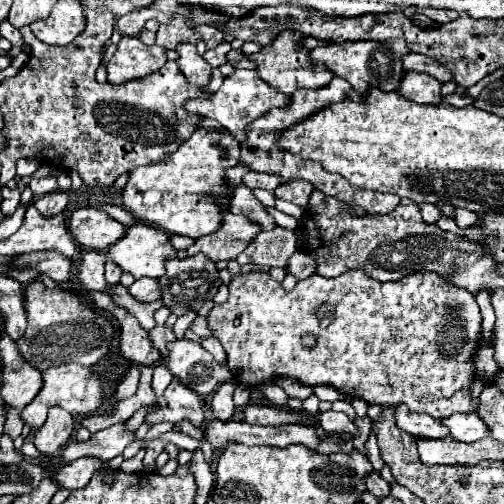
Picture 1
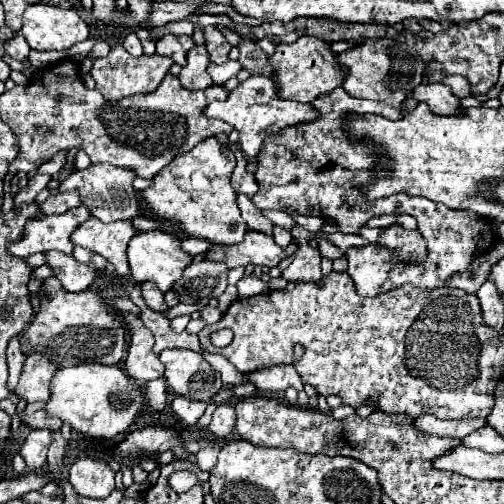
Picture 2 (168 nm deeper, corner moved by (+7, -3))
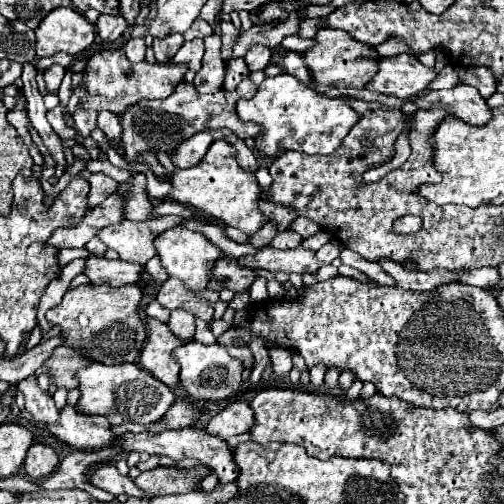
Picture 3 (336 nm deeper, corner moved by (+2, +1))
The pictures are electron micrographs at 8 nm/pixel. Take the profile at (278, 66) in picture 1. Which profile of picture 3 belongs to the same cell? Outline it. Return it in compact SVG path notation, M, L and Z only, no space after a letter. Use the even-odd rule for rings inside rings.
M330 27L318 29L318 33L314 35L314 47L306 49L302 57L308 71L312 73L310 87L318 95L324 95L328 89L362 89L374 77L378 61L378 55L372 47L368 47L366 43L358 43L356 39L350 39L350 35L346 35L344 31Z

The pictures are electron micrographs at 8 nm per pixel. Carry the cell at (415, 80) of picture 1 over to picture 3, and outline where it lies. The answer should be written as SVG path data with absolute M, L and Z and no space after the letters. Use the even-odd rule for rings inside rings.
M458 83L452 89L442 89L442 91L428 91L426 97L416 99L416 105L420 109L444 109L450 115L470 123L470 125L480 125L488 123L492 117L486 101L480 97L478 89Z

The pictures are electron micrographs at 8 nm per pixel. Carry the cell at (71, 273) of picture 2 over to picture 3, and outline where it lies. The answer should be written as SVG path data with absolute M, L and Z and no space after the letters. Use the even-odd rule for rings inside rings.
M96 255L86 257L86 267L84 267L84 275L90 279L92 285L112 285L112 287L136 283L142 271L144 267L138 267L134 263L126 263L120 259L110 261L106 257L96 257Z

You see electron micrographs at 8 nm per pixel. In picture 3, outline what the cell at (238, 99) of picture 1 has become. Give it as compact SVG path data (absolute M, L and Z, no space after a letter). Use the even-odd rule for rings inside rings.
M288 73L266 77L252 99L240 99L236 103L236 113L242 123L254 123L262 129L262 133L254 139L254 151L270 157L280 157L286 151L328 155L342 143L346 133L358 121L354 109L342 99L314 95L310 87Z

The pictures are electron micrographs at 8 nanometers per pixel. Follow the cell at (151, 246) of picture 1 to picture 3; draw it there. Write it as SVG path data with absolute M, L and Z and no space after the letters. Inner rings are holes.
M174 227L160 233L154 239L154 249L168 277L180 279L190 291L206 287L206 271L210 269L210 263L214 263L214 259L218 259L220 255L220 249L208 237L204 237L200 231L190 231L186 227Z

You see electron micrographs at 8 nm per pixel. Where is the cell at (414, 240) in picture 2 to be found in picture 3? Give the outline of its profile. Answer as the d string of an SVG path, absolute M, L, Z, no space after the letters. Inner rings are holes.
M404 215L394 221L394 233L398 233L398 235L418 233L420 227L422 227L422 219L418 219L416 215Z

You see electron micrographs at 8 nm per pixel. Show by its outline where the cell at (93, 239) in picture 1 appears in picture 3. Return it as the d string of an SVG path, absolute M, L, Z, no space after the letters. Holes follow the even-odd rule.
M168 215L150 219L144 223L136 221L120 221L116 225L108 225L98 231L98 239L106 243L108 249L114 249L122 261L146 265L154 257L154 247L150 247L152 239L162 231L176 227L182 219Z

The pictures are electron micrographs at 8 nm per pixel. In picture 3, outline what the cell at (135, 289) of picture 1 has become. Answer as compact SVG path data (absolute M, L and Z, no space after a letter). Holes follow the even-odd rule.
M168 279L162 283L162 287L158 289L156 301L166 307L166 309L184 309L190 311L194 317L200 317L204 321L212 321L212 313L214 307L208 305L206 299L194 295L192 291L188 291L186 287L182 287L182 283L178 283L178 279Z

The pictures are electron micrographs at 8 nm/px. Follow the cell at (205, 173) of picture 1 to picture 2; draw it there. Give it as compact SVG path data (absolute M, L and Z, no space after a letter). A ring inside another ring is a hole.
M209 137L191 151L173 159L155 179L153 185L141 191L149 211L173 225L179 225L185 233L205 237L219 245L239 243L247 231L247 223L237 207L237 193L231 187L231 173L235 169L235 157L217 139Z

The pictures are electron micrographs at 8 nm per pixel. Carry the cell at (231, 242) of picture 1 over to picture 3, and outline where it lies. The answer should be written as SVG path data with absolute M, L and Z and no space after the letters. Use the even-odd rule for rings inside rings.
M266 245L258 249L254 255L244 255L238 259L238 265L250 267L250 269L266 269L272 273L284 271L284 273L314 273L322 267L322 263L314 257L314 251L308 251L304 247L294 249L276 249L272 245Z

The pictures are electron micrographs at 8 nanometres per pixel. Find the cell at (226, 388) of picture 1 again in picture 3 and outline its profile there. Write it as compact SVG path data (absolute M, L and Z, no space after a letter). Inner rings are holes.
M234 401L206 423L206 433L220 439L228 439L232 435L246 433L252 425L252 419L254 419L252 407L244 401Z

